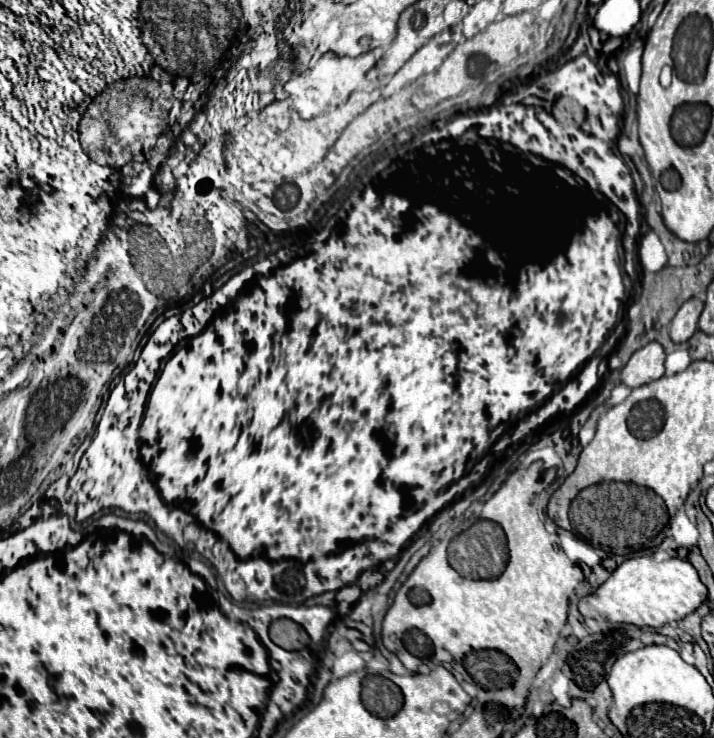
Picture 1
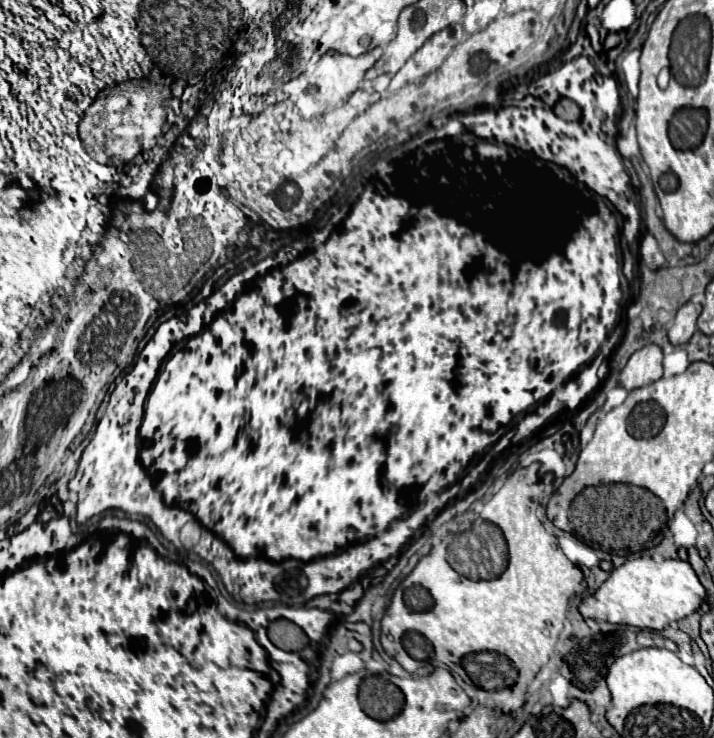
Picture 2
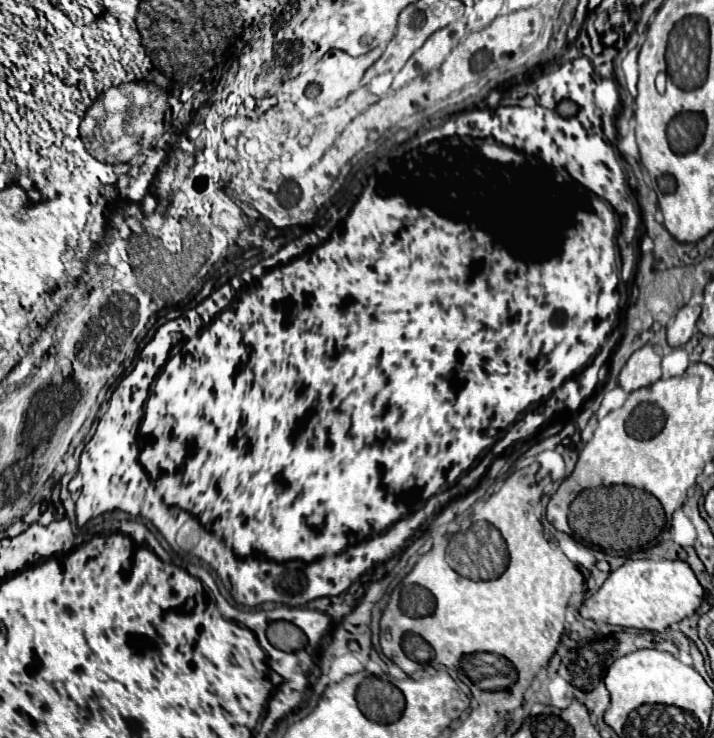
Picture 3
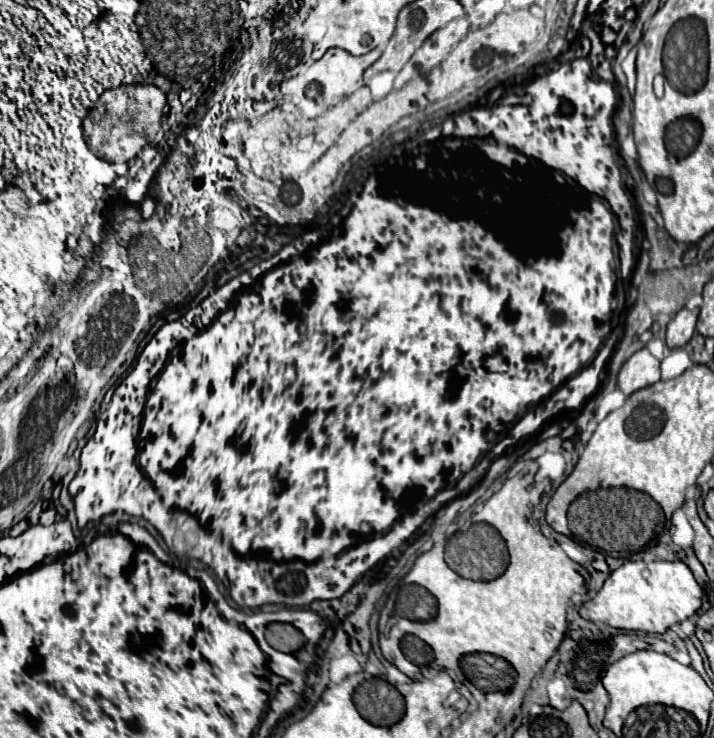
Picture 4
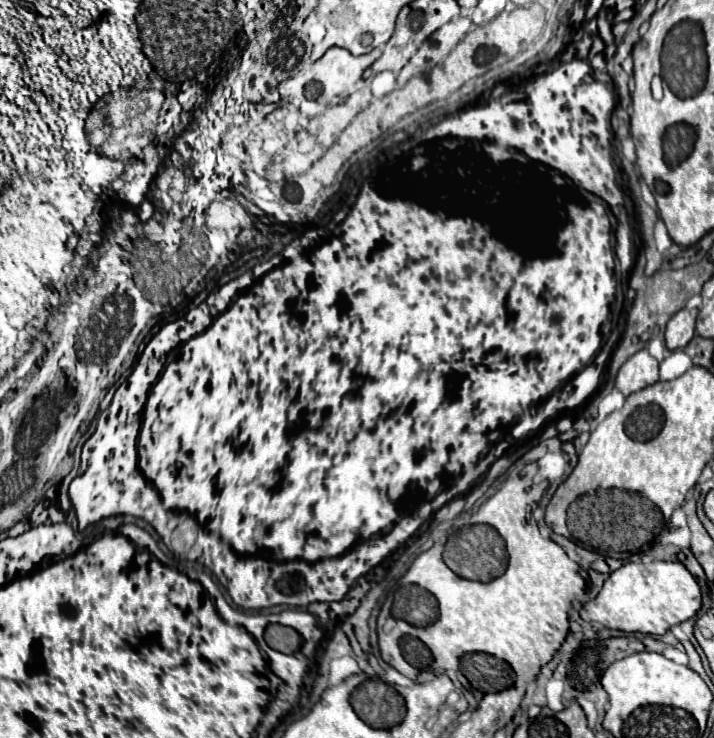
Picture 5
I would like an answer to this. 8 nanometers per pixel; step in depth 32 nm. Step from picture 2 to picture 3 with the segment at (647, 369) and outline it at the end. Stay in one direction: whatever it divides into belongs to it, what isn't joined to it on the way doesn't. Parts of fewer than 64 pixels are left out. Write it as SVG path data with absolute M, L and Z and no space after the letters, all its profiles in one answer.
M644 346L636 350L620 372L620 386L626 392L632 392L632 390L654 384L662 376L660 362L662 358L656 354L652 346Z

